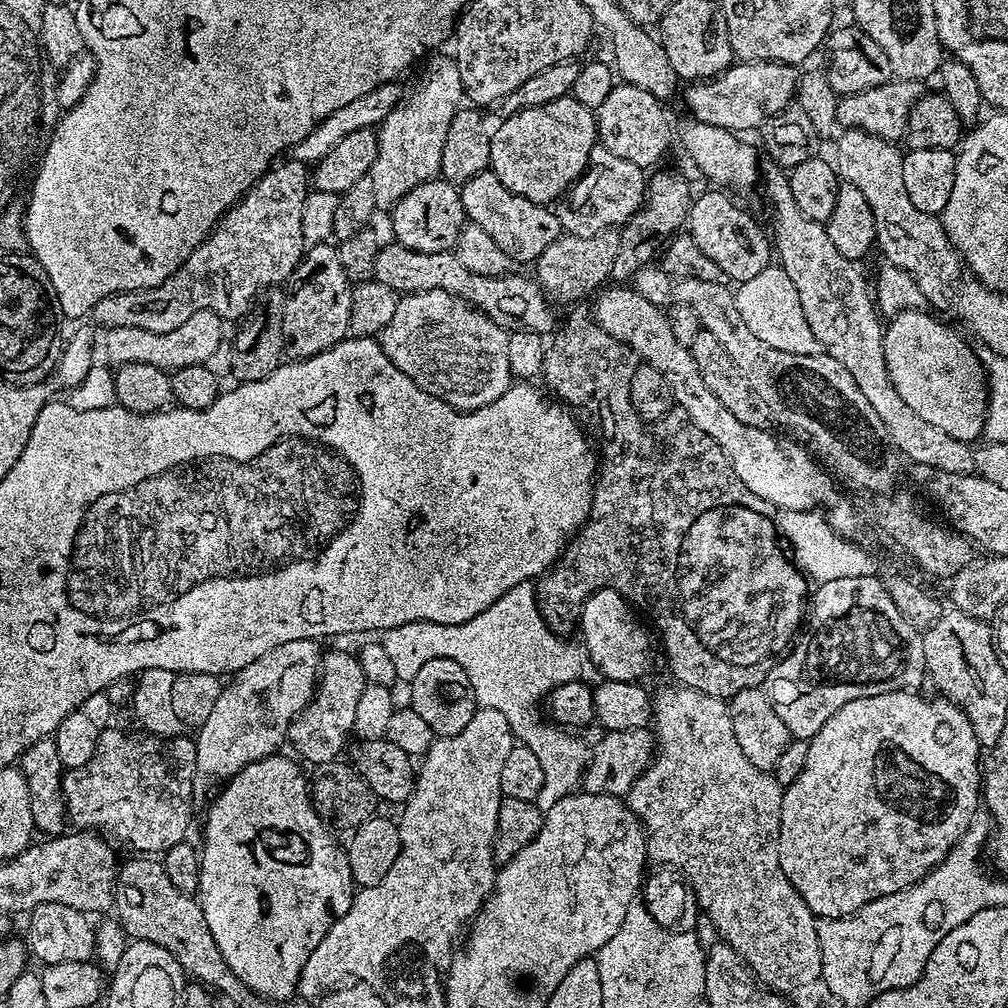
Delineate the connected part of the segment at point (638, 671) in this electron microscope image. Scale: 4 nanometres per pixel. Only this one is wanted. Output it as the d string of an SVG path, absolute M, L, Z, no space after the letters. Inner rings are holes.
M603 588L592 593L584 602L578 625L579 635L584 635L583 651L592 659L592 664L605 680L641 679L640 675L648 668L649 629L636 621L637 613L631 604L614 590Z

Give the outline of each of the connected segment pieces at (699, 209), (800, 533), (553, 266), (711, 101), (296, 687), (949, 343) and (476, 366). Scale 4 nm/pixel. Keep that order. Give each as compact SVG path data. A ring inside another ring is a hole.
M712 190L695 197L686 221L686 232L692 241L718 265L729 281L741 282L762 274L774 260L774 244L760 224L724 190Z
M819 511L784 512L779 517L778 523L783 539L787 541L794 553L797 565L813 581L815 581L814 579L816 579L816 582L823 582L834 578L870 576L877 571L875 558L866 549L852 544L856 542L839 536Z
M612 230L598 234L594 238L561 234L550 246L546 246L546 250L542 250L542 254L534 261L534 279L543 288L549 301L557 305L572 304L583 296L591 297L609 283L619 245L620 237Z
M733 63L715 80L696 82L684 92L687 115L693 120L716 126L727 132L748 134L751 128L763 129L769 116L778 114L793 103L798 72L790 64Z
M291 640L266 650L250 666L235 673L223 685L218 703L195 733L196 774L208 784L226 782L248 764L277 755L285 747L288 727L316 695L322 659L315 640ZM220 780L220 781L219 781Z
M924 310L899 312L885 327L884 353L894 390L930 426L943 430L983 429L988 386L981 357L972 353L971 346L958 333L948 329L943 319L932 316L927 316Z
M426 290L401 295L397 309L383 330L379 332L380 349L426 394L446 402L459 412L473 412L482 406L490 406L506 390L511 388L514 377L510 370L510 354L508 353L509 333L502 326L490 322L477 308L458 299L454 294L446 294L446 290Z

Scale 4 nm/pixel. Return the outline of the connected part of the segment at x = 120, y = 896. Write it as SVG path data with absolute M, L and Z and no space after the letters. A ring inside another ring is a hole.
M150 856L132 859L119 867L114 893L114 910L124 932L129 939L154 942L169 950L189 977L217 993L225 993L222 991L226 988L226 978L233 977L233 970L218 949L199 901L174 886L159 859Z

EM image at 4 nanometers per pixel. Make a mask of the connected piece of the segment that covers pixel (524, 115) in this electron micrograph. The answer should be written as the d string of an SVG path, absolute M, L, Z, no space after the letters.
M569 94L503 118L497 128L491 129L490 171L506 190L530 198L530 202L548 206L559 201L584 175L590 150L597 147L598 120L593 109Z

